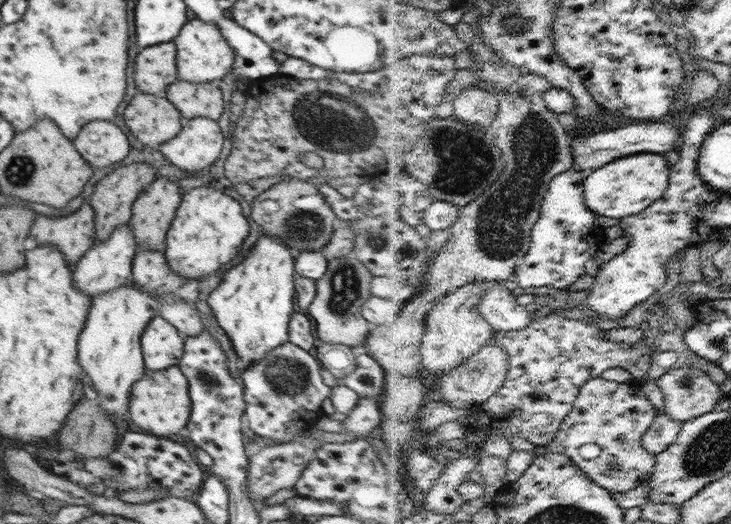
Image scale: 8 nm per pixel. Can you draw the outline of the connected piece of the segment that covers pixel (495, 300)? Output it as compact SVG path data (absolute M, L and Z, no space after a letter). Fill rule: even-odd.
M490 282L486 296L482 299L479 308L483 317L497 331L524 330L534 321L534 316L518 302L518 295L515 296L512 291L499 282Z

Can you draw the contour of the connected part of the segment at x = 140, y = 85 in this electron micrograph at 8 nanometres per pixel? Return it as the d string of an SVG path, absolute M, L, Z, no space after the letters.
M172 41L140 50L136 55L134 71L137 92L161 95L168 85L177 80L176 51Z

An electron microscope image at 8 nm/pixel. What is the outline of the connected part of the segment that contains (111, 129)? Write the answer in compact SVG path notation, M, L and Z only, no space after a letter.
M90 122L72 141L82 158L98 170L118 164L128 156L131 144L116 122Z

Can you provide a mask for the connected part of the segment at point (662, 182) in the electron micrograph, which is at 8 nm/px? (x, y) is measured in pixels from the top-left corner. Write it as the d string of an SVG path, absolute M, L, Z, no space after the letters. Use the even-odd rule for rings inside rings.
M643 152L626 155L612 166L604 166L587 175L588 206L602 216L623 219L650 209L664 198L671 185L670 159L665 153Z

